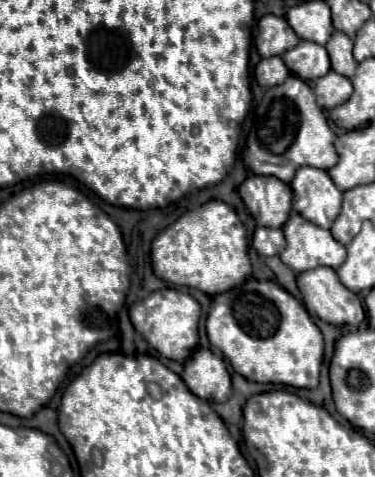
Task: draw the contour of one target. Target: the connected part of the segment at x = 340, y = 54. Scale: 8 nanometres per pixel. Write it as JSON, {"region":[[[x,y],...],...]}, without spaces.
{"region":[[[335,32],[325,48],[331,58],[331,68],[341,76],[351,78],[357,68],[357,60],[353,58],[353,40],[343,32]]]}

